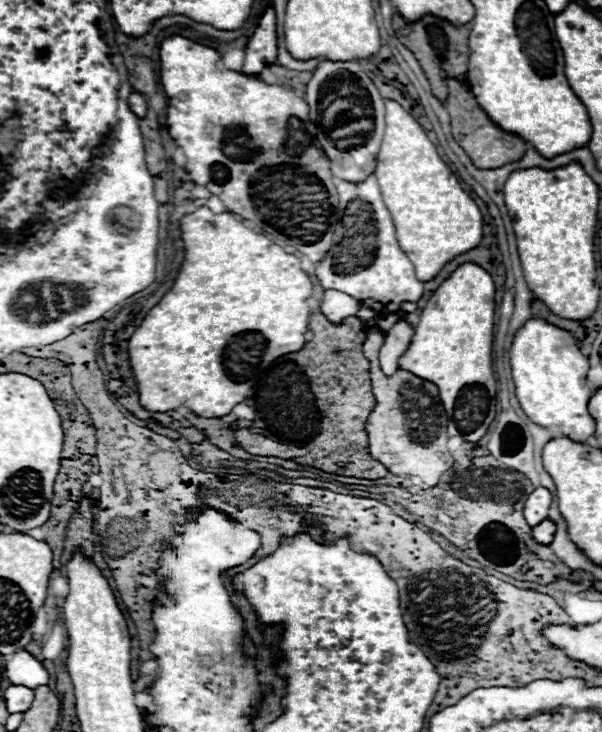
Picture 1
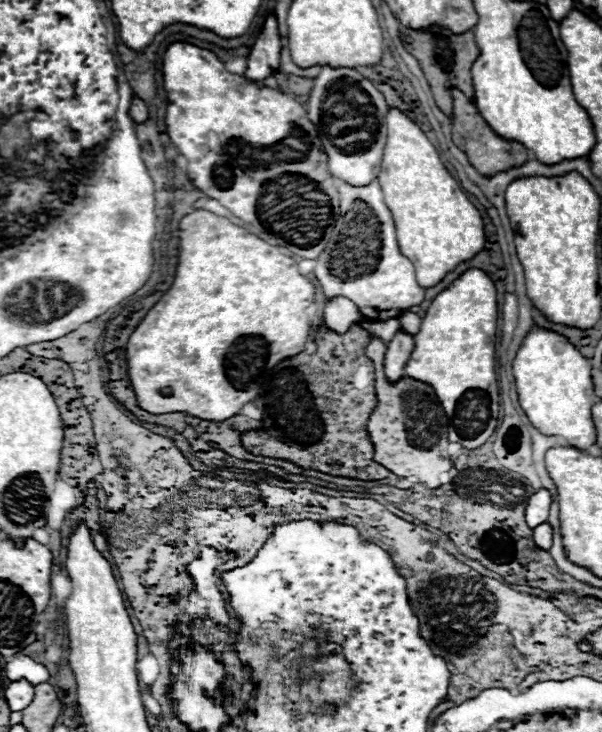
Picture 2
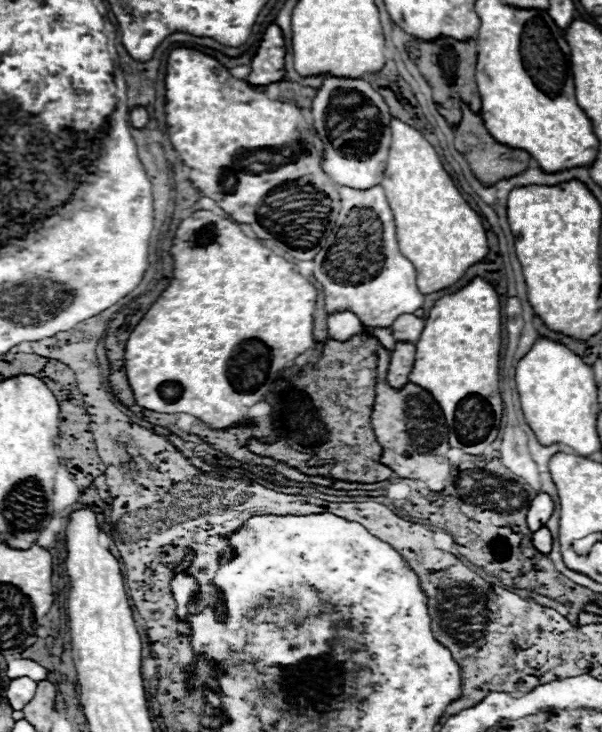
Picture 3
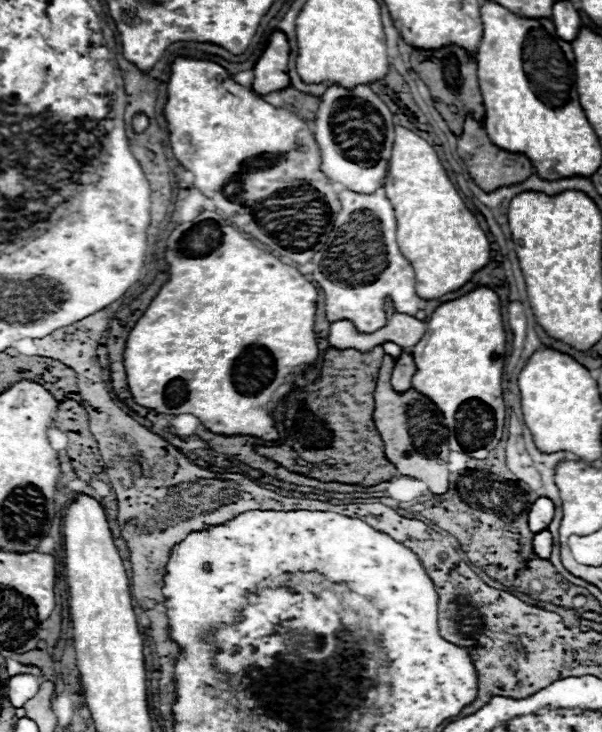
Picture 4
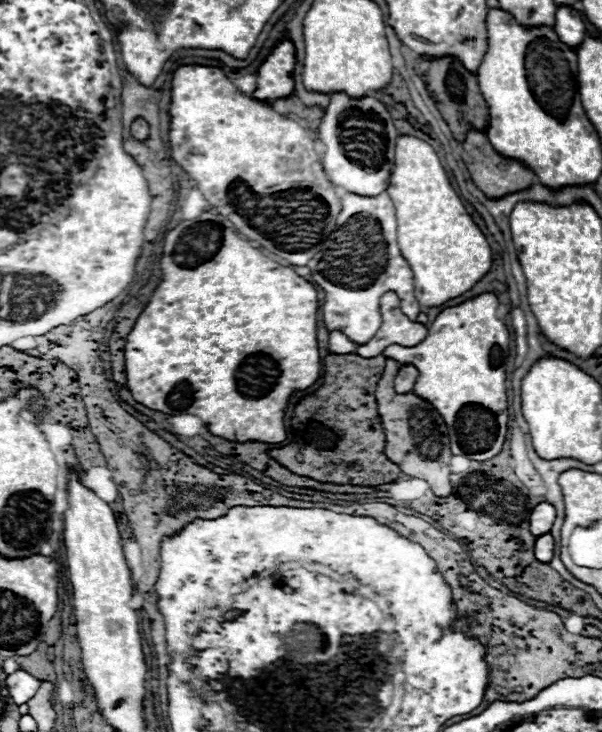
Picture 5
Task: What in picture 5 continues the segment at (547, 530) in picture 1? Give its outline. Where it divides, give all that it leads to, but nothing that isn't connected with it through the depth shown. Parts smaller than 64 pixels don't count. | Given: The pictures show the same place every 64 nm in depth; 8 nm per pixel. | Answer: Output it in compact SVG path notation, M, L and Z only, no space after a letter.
M542 534L536 538L536 546L534 546L534 554L536 560L540 562L550 562L554 556L554 540L550 534Z

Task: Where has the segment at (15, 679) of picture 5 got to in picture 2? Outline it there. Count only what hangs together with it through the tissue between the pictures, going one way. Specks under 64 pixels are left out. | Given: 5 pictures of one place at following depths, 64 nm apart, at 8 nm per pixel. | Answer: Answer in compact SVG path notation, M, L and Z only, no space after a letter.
M26 680L12 682L6 690L6 702L12 712L24 710L32 702L32 698L34 698L34 686L30 686Z

